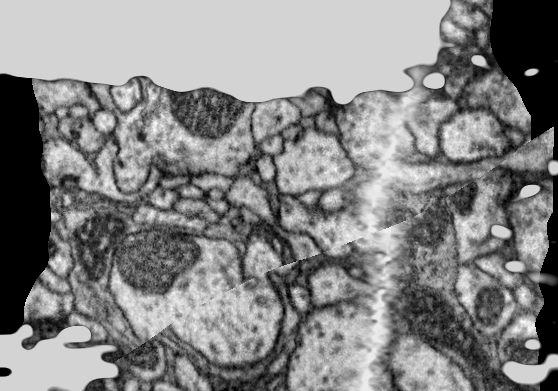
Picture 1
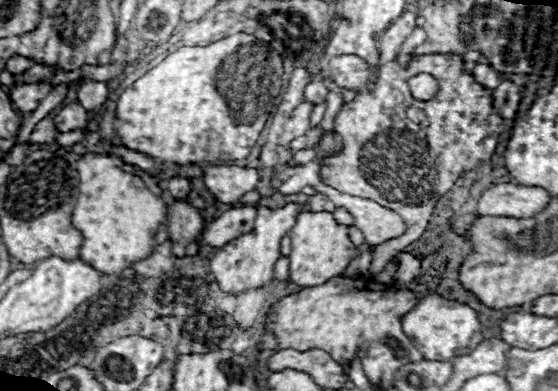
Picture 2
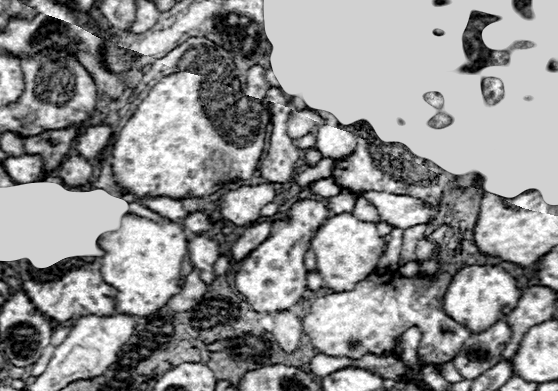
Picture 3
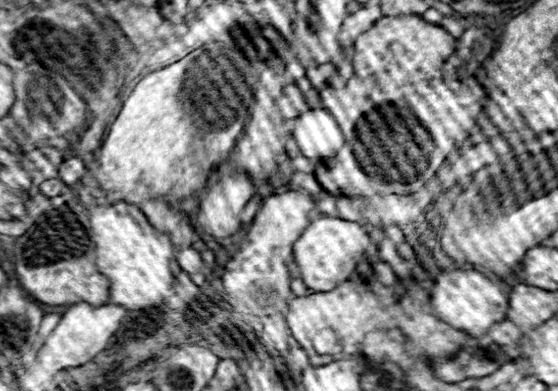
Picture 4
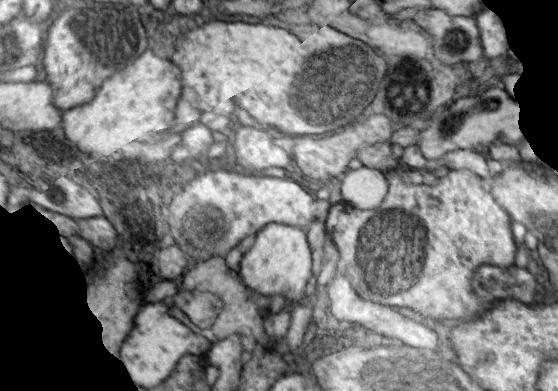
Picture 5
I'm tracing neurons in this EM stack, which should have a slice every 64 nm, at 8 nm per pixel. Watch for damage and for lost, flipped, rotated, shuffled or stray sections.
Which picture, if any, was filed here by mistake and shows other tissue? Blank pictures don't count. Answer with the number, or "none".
none

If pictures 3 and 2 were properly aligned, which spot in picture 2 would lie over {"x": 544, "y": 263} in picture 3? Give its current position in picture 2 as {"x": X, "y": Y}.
{"x": 511, "y": 318}

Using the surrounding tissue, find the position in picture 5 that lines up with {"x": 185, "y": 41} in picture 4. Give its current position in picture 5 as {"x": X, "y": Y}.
{"x": 369, "y": 28}

